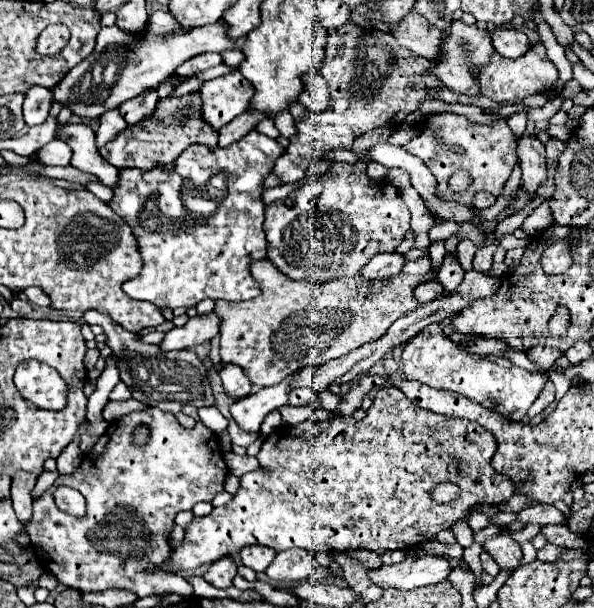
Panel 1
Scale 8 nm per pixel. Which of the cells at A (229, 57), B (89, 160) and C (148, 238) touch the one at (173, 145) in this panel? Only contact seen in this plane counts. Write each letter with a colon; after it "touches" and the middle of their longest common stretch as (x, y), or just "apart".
A: apart
B: touches (106, 160)
C: touches (169, 163)

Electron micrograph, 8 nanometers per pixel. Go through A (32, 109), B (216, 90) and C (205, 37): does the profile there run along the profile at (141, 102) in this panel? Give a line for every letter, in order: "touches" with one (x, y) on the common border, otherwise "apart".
A: apart
B: apart
C: touches (132, 98)

